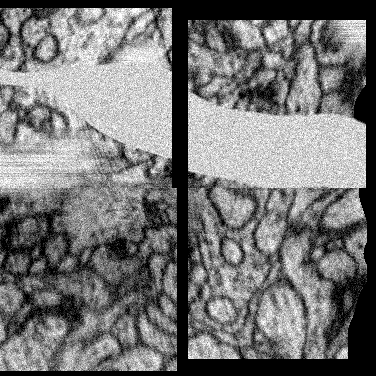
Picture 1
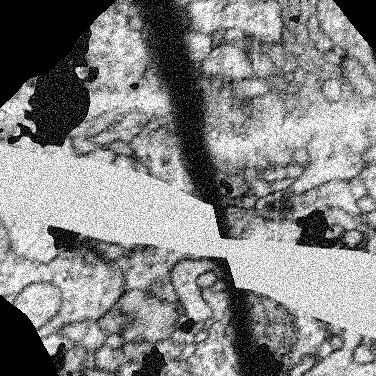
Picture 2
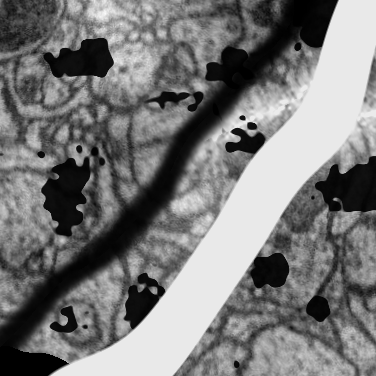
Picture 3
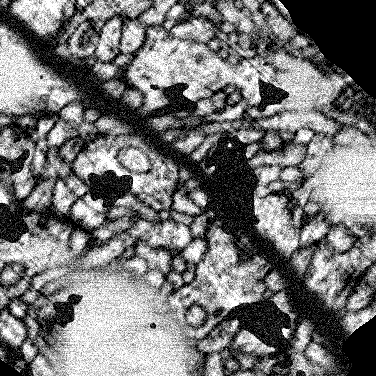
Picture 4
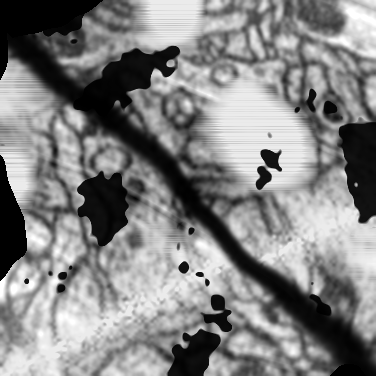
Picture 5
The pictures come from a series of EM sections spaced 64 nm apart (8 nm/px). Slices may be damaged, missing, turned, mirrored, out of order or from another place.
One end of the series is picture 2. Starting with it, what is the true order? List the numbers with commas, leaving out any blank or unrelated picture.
2, 3, 4, 5, 1

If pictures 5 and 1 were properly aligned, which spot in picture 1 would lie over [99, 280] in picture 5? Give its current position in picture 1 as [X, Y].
[263, 285]

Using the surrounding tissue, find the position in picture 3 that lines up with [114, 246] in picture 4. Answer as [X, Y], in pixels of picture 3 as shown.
[141, 256]

